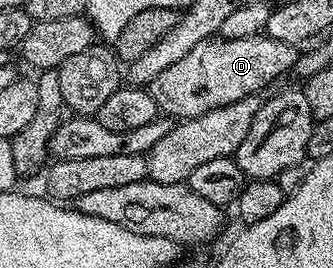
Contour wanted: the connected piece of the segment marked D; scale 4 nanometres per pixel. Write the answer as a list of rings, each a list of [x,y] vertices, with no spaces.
[[[255,34],[246,40],[226,40],[219,36],[207,38],[202,44],[194,44],[182,60],[170,64],[164,72],[158,72],[146,89],[156,101],[156,109],[161,115],[173,120],[183,120],[202,116],[202,112],[210,112],[210,108],[222,108],[222,104],[234,104],[251,94],[267,91],[271,82],[276,82],[284,73],[291,71],[296,65],[297,47],[282,44],[282,40],[274,40],[264,34]]]

